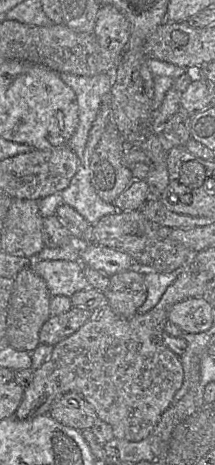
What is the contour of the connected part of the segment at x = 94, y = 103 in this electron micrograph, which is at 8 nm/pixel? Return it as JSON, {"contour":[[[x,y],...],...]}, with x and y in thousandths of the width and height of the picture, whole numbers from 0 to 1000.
{"contour":[[[535,151],[437,163],[274,157],[288,172],[335,189],[358,209],[367,262],[316,314],[381,348],[409,292],[456,245],[479,206],[512,198],[535,176]]]}

